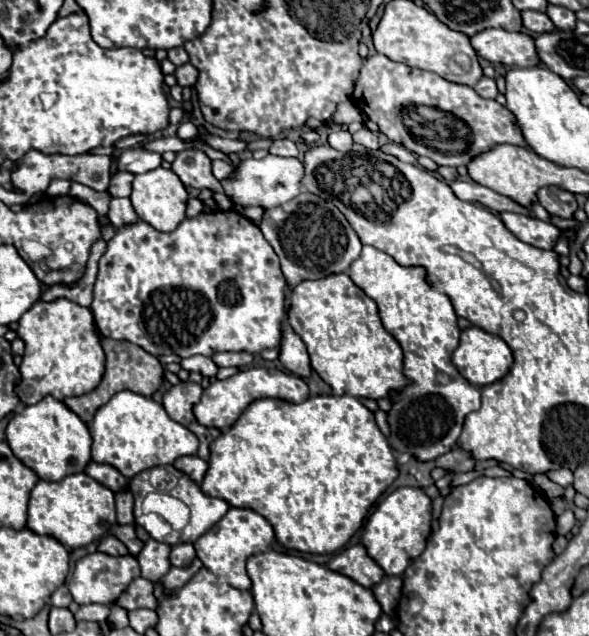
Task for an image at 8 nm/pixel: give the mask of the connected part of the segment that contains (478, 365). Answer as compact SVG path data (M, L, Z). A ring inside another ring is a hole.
M469 327L461 331L459 347L453 351L453 363L471 385L485 387L509 373L513 353L501 337L479 327Z

